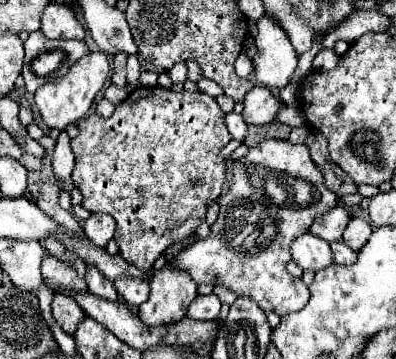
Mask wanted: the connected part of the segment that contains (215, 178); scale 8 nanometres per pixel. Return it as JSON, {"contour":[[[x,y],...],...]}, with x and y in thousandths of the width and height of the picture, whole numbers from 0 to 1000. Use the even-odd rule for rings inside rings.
{"contour":[[[354,242],[354,248],[338,248],[313,287],[293,292],[283,326],[258,331],[258,326],[247,326],[242,315],[232,315],[227,326],[197,337],[197,359],[202,359],[197,382],[182,387],[182,421],[187,421],[187,432],[192,432],[192,465],[187,465],[187,476],[182,476],[182,504],[187,504],[187,515],[202,526],[202,538],[207,538],[207,549],[212,549],[212,554],[207,554],[207,577],[222,582],[227,593],[273,593],[273,599],[283,599],[283,604],[293,610],[288,666],[293,666],[293,677],[298,677],[298,688],[303,688],[303,710],[308,710],[323,733],[343,738],[348,749],[379,755],[384,738],[389,738],[389,727],[394,727],[434,677],[449,677],[449,671],[460,671],[465,660],[490,655],[495,632],[520,610],[520,582],[525,582],[525,571],[530,571],[535,560],[545,560],[545,554],[556,549],[556,538],[561,538],[561,521],[566,521],[566,504],[571,504],[571,448],[566,448],[566,437],[556,432],[556,415],[586,387],[586,376],[576,370],[576,359],[571,359],[571,348],[566,348],[566,315],[561,315],[561,304],[551,298],[551,287],[545,287],[540,270],[530,270],[530,265],[510,259],[510,253],[490,253],[490,259],[480,259],[480,253],[455,253],[455,259],[444,259],[444,253],[409,248],[409,242],[384,242],[384,248],[379,248],[379,242]]]}

